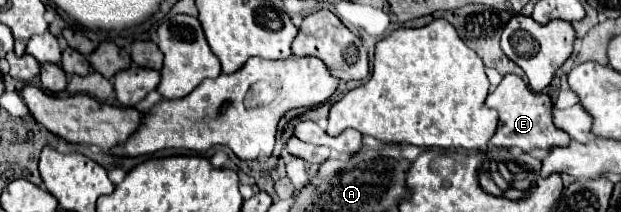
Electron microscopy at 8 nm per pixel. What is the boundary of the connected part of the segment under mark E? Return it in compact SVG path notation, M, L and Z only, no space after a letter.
M506 74L502 82L494 88L494 92L486 98L488 108L496 108L500 114L500 124L496 134L492 136L492 144L498 148L520 148L522 152L530 152L534 148L550 150L554 146L566 146L570 142L570 136L554 126L552 122L552 110L554 104L548 94L544 92L532 92L526 82L516 74Z

